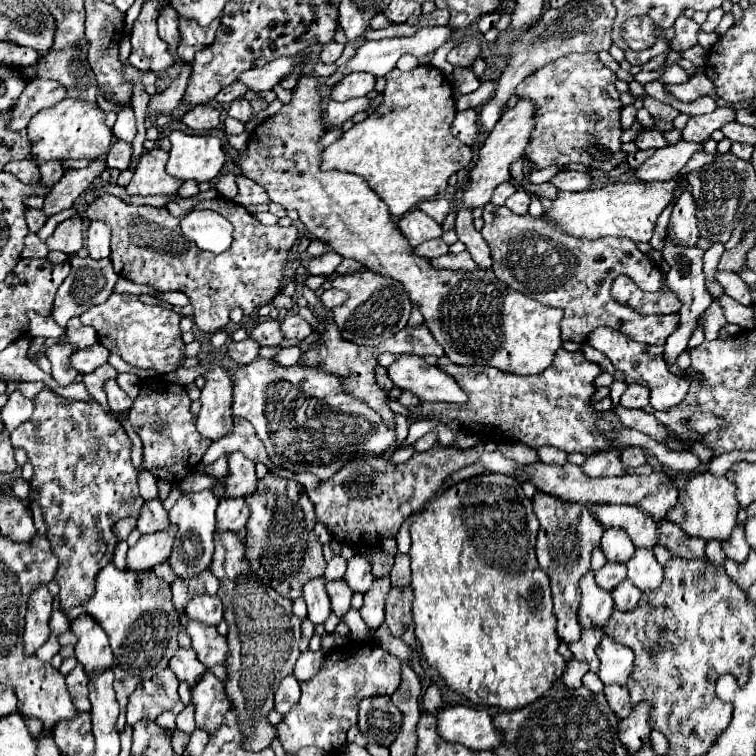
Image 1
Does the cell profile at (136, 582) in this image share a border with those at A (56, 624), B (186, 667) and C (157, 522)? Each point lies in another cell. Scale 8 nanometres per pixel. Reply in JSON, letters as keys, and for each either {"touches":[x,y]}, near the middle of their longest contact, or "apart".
{"A":{"touches":[67,617]},"B":{"touches":[172,655]},"C":"apart"}

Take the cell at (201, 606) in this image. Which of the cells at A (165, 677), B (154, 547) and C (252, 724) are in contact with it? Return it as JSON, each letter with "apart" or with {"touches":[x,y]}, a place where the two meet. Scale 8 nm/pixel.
{"A":"apart","B":"apart","C":{"touches":[222,604]}}

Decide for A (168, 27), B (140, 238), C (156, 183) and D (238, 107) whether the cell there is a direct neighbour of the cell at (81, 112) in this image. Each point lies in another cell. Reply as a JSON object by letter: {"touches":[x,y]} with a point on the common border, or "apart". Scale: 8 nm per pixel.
{"A":"apart","B":"apart","C":"apart","D":"apart"}

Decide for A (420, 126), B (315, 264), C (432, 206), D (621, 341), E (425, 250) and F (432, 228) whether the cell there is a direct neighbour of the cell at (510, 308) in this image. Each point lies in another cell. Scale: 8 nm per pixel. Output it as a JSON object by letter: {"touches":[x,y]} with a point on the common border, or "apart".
{"A":{"touches":[362,178]},"B":{"touches":[336,252]},"C":"apart","D":"apart","E":{"touches":[418,255]},"F":{"touches":[403,234]}}

